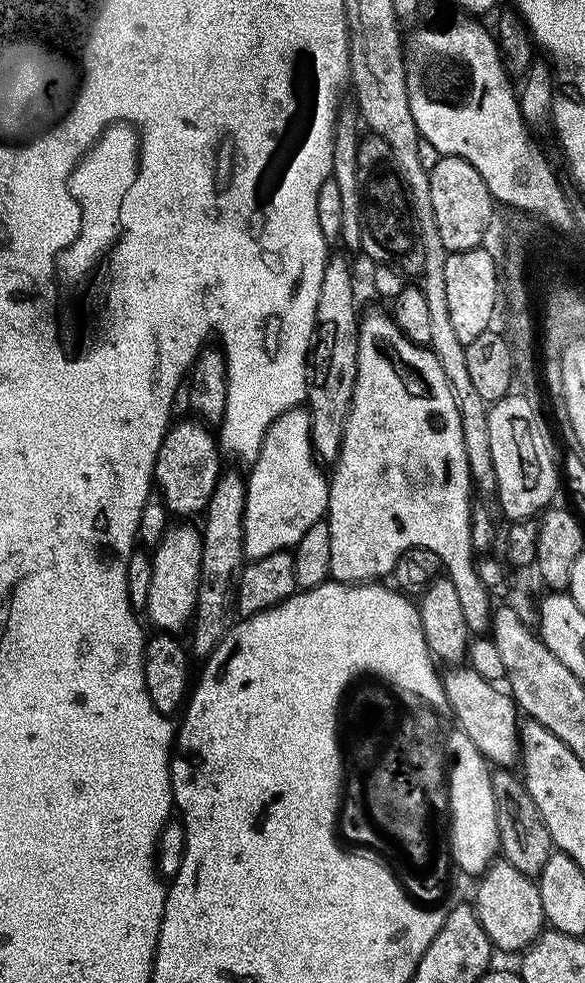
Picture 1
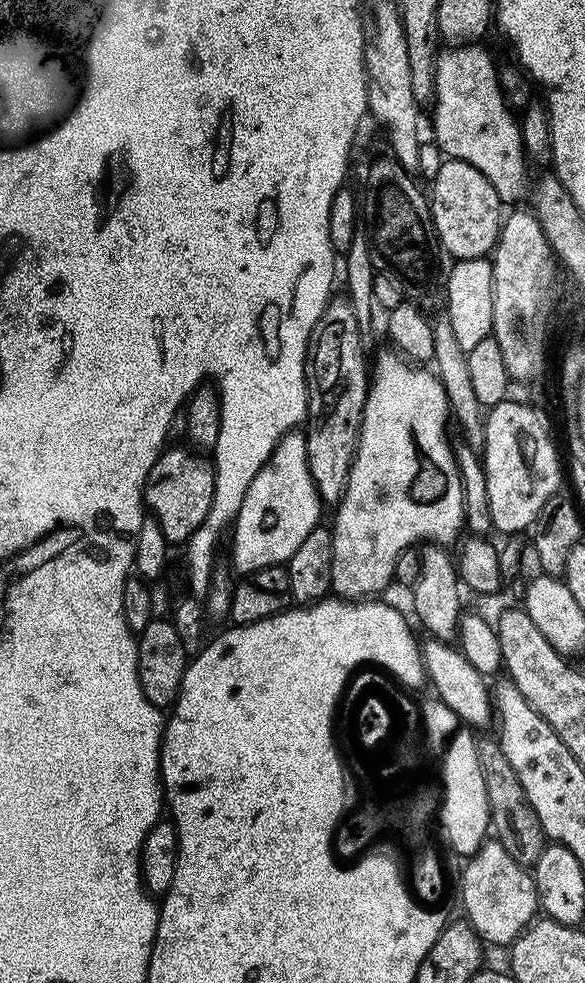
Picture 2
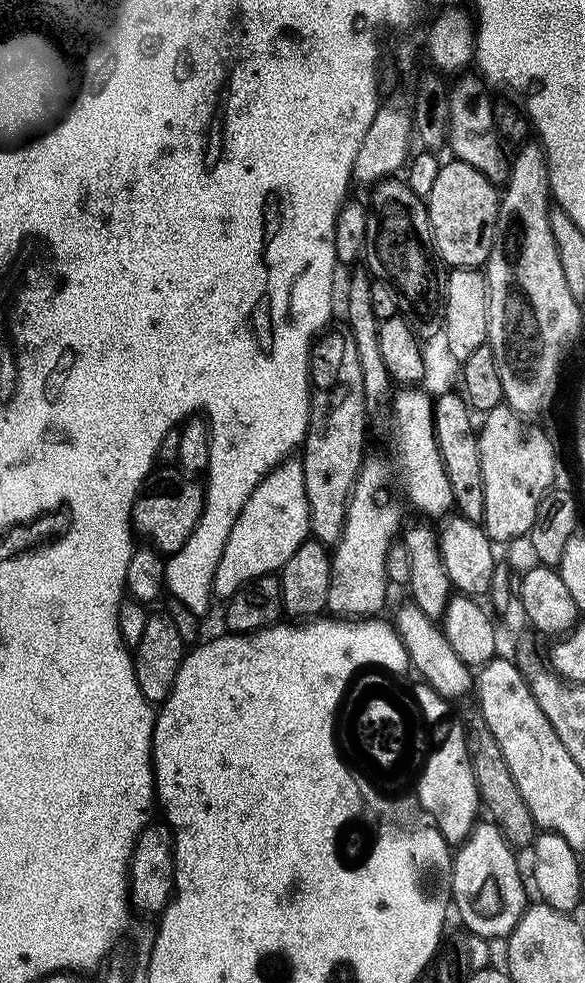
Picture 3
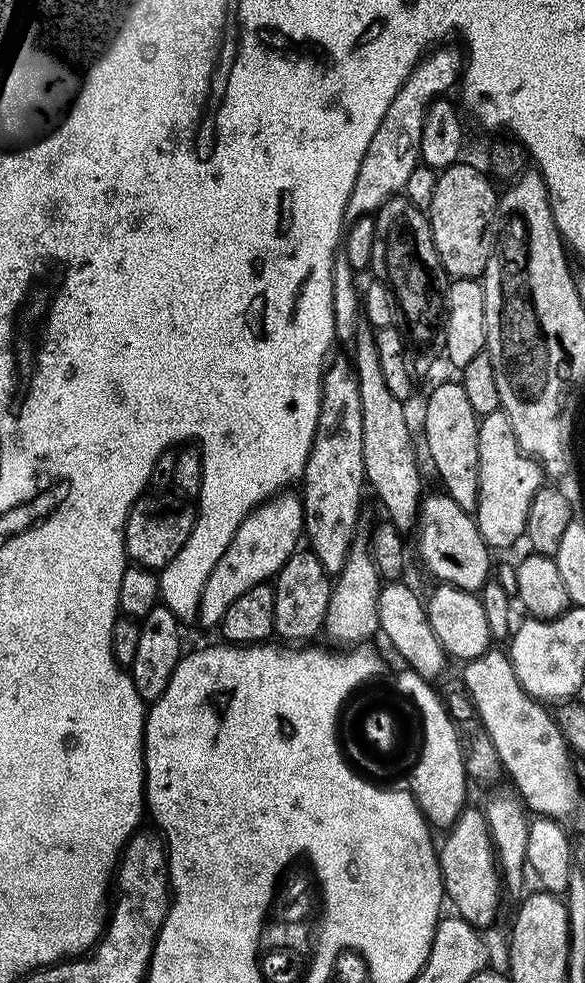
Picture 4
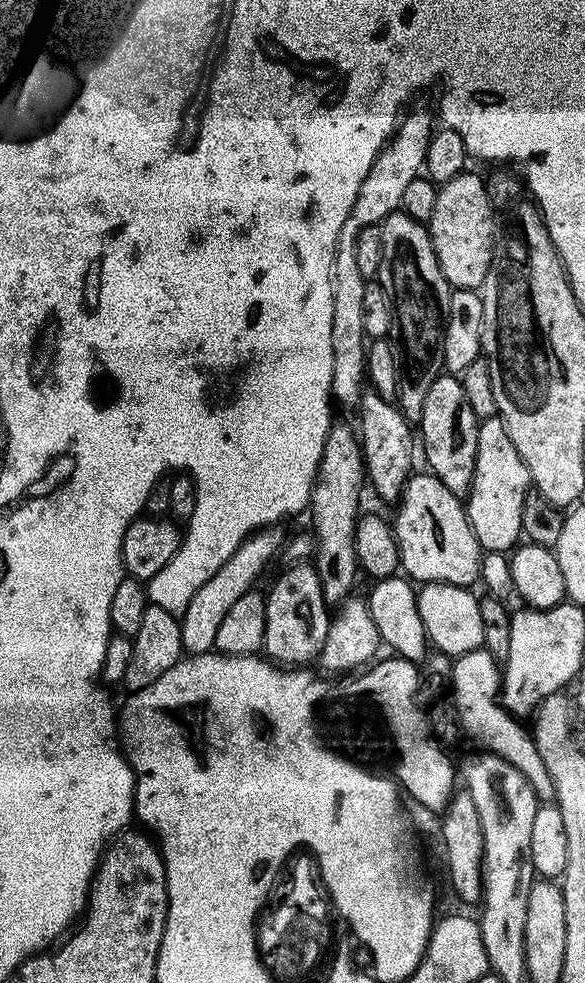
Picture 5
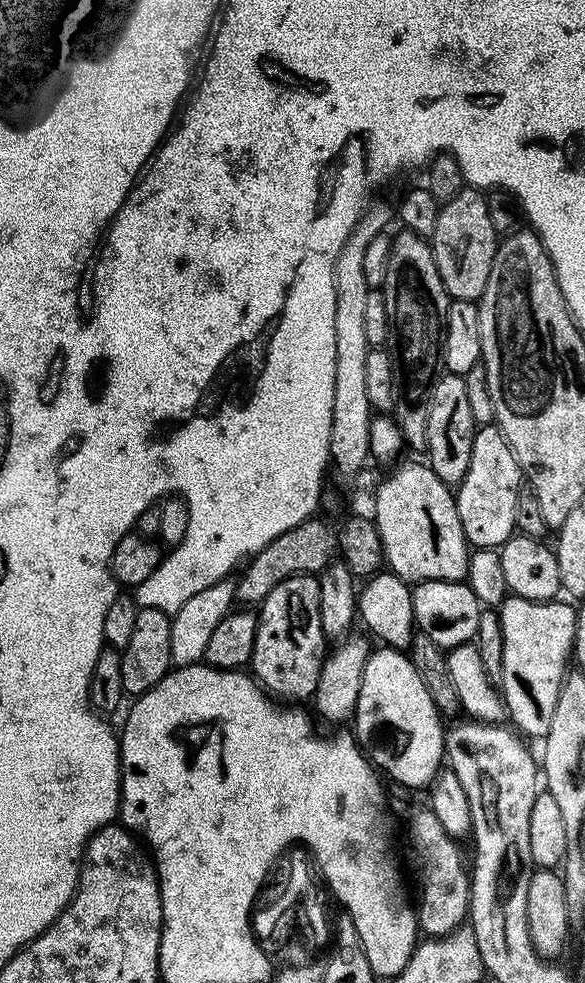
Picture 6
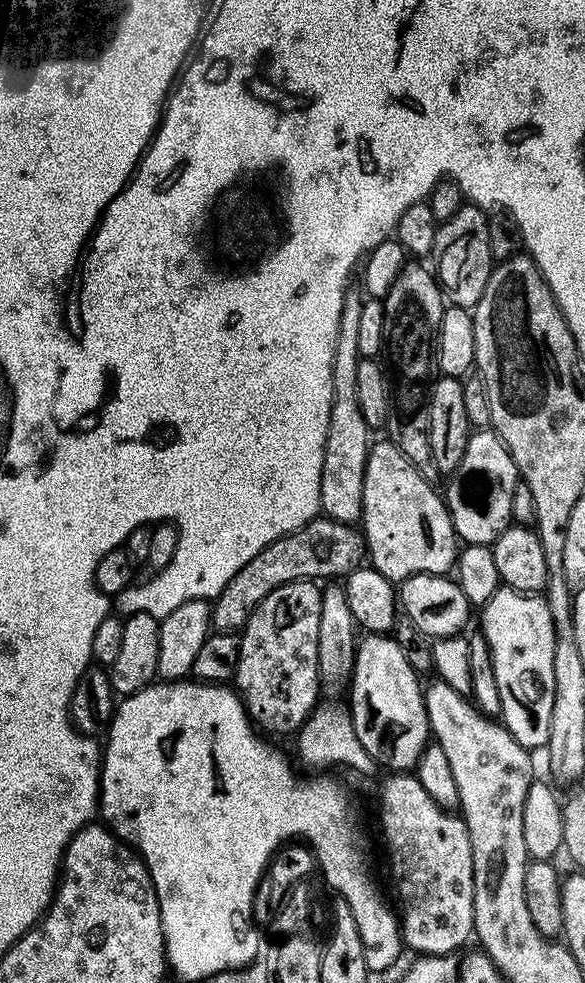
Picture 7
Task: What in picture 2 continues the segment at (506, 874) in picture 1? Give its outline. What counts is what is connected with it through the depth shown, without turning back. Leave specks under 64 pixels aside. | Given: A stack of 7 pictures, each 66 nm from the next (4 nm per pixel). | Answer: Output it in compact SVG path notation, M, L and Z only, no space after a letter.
M495 838L485 839L479 850L473 856L467 857L465 864L468 865L465 866L464 873L460 876L460 900L464 903L465 912L463 915L472 925L472 929L480 935L481 941L485 945L511 946L538 916L536 881L533 873L525 865L514 862L514 858L510 858L510 854L506 854L500 841Z

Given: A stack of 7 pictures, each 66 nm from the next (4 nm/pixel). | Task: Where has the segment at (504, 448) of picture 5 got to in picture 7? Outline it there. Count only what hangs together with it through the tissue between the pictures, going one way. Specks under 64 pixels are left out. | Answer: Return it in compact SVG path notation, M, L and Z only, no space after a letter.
M476 430L469 435L466 454L462 454L462 462L458 462L447 480L446 503L457 537L465 545L495 544L510 526L510 502L514 498L514 486L518 482L517 466L495 431Z

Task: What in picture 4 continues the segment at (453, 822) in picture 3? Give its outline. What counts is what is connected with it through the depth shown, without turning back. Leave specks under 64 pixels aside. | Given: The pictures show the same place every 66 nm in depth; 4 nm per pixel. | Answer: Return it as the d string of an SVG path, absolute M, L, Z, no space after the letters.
M409 671L407 676L400 680L404 692L412 693L412 696L419 700L419 703L426 708L426 719L428 726L428 743L424 748L423 760L416 770L415 785L416 791L420 794L428 813L432 816L432 821L444 824L449 829L461 812L466 807L464 799L468 796L470 781L468 772L464 768L464 759L460 749L460 739L456 733L456 724L448 716L447 707L438 697L432 693L433 685L427 680L423 680L417 672Z

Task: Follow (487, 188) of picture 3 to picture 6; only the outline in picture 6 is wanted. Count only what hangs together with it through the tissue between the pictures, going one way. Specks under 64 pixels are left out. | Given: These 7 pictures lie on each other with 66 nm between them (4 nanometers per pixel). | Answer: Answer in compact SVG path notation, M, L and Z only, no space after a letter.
M468 186L454 198L443 201L438 214L438 226L430 238L442 286L452 300L479 301L486 290L486 282L490 282L498 235L490 222L485 197L483 191Z

